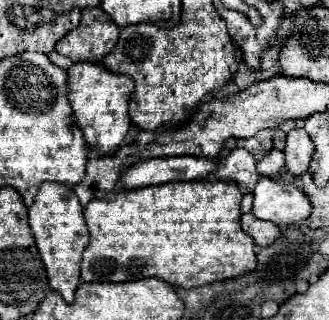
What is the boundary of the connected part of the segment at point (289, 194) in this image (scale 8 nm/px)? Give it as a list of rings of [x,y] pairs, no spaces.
[[[266,176],[258,178],[252,194],[254,194],[252,214],[258,220],[268,220],[278,226],[304,222],[312,210],[308,198],[296,186],[282,184]]]

